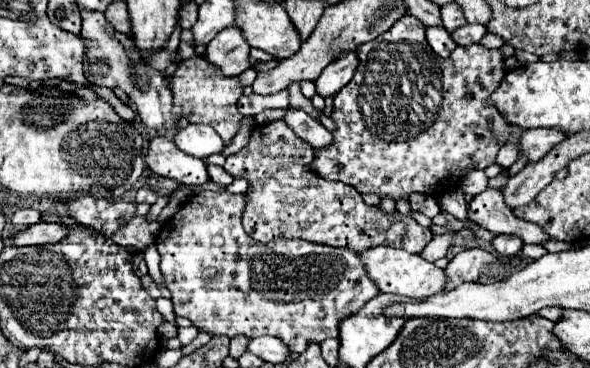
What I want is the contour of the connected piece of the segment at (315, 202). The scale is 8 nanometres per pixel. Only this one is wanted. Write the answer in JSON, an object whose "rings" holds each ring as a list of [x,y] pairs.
{"rings":[[[283,120],[257,126],[249,144],[241,152],[227,158],[223,168],[231,176],[247,178],[249,182],[243,228],[251,238],[259,242],[271,242],[275,238],[301,238],[307,242],[359,252],[375,246],[393,246],[411,254],[421,254],[433,238],[431,230],[419,226],[411,216],[401,216],[399,212],[389,216],[377,206],[367,206],[353,186],[305,172],[305,164],[309,164],[309,160],[313,160],[313,148],[295,136]]]}

